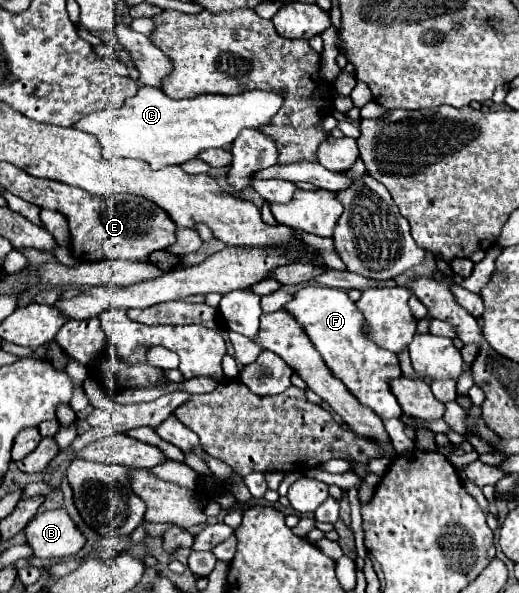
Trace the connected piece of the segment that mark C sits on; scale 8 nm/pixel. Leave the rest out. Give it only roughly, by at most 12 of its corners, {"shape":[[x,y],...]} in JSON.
{"shape":[[142,85],[74,127],[104,157],[182,165],[264,129],[280,91],[170,99]]}

